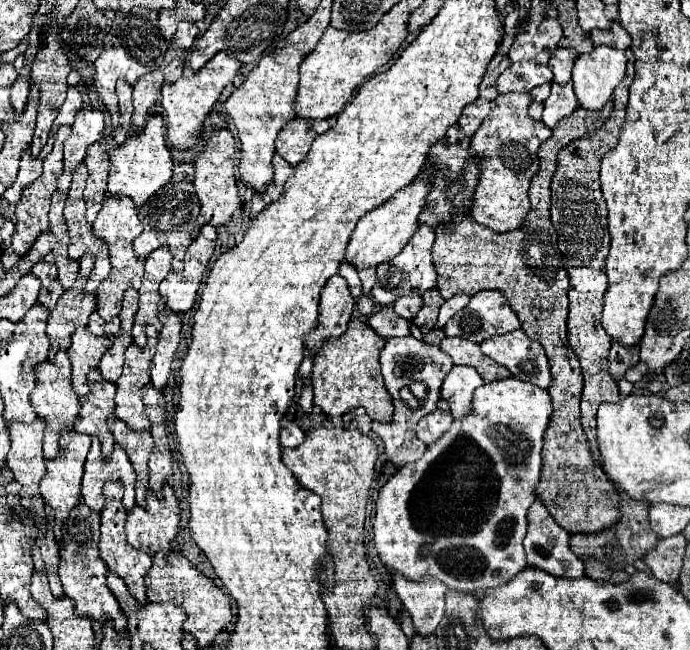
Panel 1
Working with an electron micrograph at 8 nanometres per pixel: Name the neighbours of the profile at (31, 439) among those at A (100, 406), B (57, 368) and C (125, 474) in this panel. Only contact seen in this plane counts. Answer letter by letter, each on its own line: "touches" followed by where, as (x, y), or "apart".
A: apart
B: touches (42, 436)
C: apart

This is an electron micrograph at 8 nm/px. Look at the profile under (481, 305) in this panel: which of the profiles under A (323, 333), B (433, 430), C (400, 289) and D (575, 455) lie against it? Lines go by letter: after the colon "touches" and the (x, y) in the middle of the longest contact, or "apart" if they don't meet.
A: apart
B: apart
C: apart
D: touches (505, 298)

